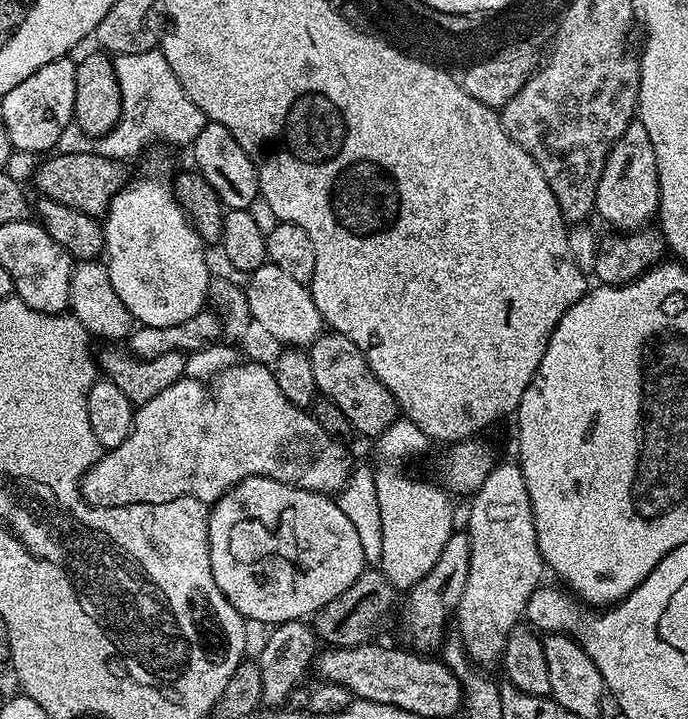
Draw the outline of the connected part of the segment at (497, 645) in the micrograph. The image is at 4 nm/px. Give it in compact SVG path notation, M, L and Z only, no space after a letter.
M497 463L496 467L490 470L486 482L482 482L480 489L471 497L470 503L472 509L467 529L470 542L470 575L466 578L466 590L462 590L462 598L456 607L454 620L455 623L460 623L458 638L466 646L473 664L499 665L509 634L521 623L522 617L528 611L532 595L541 587L543 580L540 579L543 578L544 572L546 573L546 565L538 550L532 503L530 494L526 490L526 478L522 474L519 463Z

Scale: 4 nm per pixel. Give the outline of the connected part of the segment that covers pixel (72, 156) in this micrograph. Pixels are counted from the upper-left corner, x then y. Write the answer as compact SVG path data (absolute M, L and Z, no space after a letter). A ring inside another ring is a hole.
M63 152L41 159L36 165L34 185L45 200L82 210L86 215L100 218L105 215L112 199L126 183L125 165L111 156L99 156L91 152ZM49 159L49 160L48 160Z

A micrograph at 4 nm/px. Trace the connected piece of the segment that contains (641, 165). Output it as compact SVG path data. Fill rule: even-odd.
M633 122L626 126L622 138L614 142L602 170L602 178L596 191L595 215L601 216L616 230L639 230L660 210L660 183L658 182L658 162L654 158L654 146L646 126Z

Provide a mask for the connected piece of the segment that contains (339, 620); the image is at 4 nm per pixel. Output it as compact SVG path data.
M365 569L365 572L356 577L355 583L350 584L347 590L340 592L338 598L332 599L326 606L317 609L312 617L313 631L317 639L329 647L352 647L367 643L373 637L371 635L374 630L391 610L394 604L394 595L396 595L395 588L385 579L379 569Z

